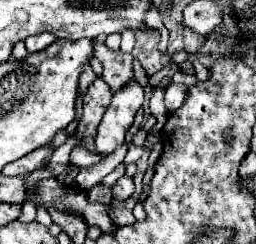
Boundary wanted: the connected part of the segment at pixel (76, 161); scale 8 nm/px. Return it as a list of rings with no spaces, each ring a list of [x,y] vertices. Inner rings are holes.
[[[75,146],[70,153],[70,162],[74,166],[80,166],[80,168],[86,168],[86,166],[98,162],[98,160],[102,160],[100,154],[90,154],[90,152],[80,146]]]

